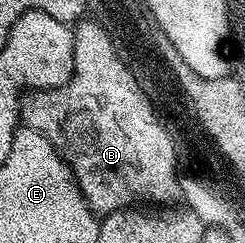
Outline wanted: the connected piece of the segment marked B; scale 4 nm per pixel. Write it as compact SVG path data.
M78 24L74 28L76 49L74 50L74 62L72 63L72 76L67 84L62 84L47 90L32 90L20 101L20 112L22 113L23 127L38 130L52 145L59 156L68 163L72 169L72 177L75 178L81 194L86 198L86 202L92 207L93 212L101 217L109 216L111 212L117 212L123 208L133 206L168 206L178 200L176 195L176 179L173 176L172 168L172 147L168 143L169 135L164 136L160 131L160 126L152 118L152 113L148 111L148 104L145 104L144 97L137 91L136 84L133 84L132 76L124 70L123 64L116 60L115 52L112 52L111 44L105 40L103 32L95 28L92 24Z

